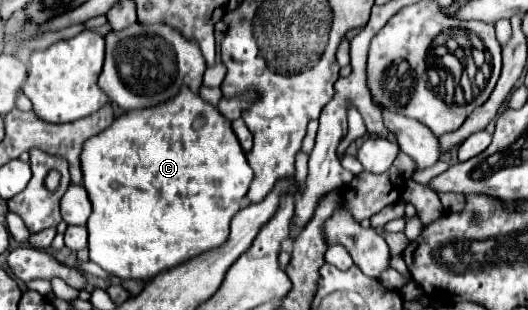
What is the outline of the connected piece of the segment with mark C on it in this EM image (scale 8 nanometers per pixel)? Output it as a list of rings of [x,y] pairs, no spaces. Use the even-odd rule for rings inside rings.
[[[182,86],[182,90],[162,102],[160,106],[152,106],[152,108],[146,108],[146,110],[130,110],[130,112],[124,112],[122,116],[118,116],[112,126],[108,126],[102,134],[96,134],[94,138],[86,140],[84,146],[82,146],[82,154],[80,154],[80,164],[84,164],[84,188],[88,190],[88,196],[90,196],[90,202],[92,202],[92,214],[88,218],[88,244],[90,244],[90,260],[100,264],[104,270],[112,272],[114,276],[126,280],[126,278],[140,278],[140,280],[150,280],[154,278],[156,274],[168,270],[168,268],[174,268],[206,250],[212,250],[212,248],[218,248],[220,244],[224,244],[224,240],[228,238],[230,234],[230,220],[232,216],[240,210],[240,200],[246,196],[248,192],[248,186],[252,182],[252,170],[246,162],[246,156],[244,156],[244,150],[232,130],[232,124],[230,120],[226,120],[216,106],[212,106],[210,102],[202,102],[202,98],[198,94],[194,94],[188,86]]]

